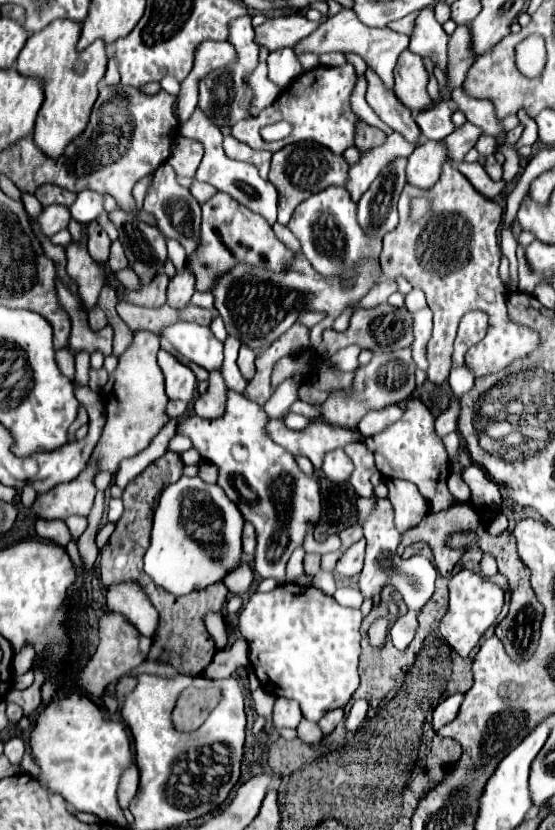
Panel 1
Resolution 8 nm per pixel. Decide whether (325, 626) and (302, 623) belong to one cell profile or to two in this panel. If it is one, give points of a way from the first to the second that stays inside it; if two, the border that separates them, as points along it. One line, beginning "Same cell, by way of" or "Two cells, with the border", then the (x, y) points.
Same cell, by way of (313, 626)

